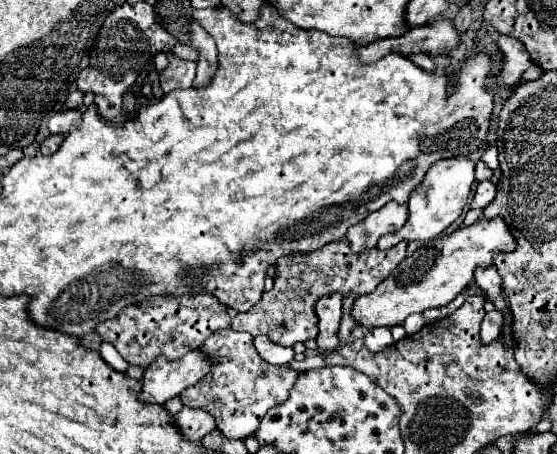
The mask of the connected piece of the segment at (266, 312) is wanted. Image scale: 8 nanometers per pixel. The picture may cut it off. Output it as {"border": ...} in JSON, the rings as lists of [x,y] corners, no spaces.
{"border":[[[346,239],[334,241],[316,249],[314,253],[292,253],[290,257],[282,257],[276,265],[274,289],[262,295],[258,305],[246,313],[238,313],[232,319],[232,329],[248,331],[252,337],[268,337],[272,343],[292,347],[296,341],[308,341],[318,337],[318,315],[314,305],[320,297],[328,293],[342,293],[346,299],[350,293],[356,297],[374,291],[406,257],[406,241],[400,241],[392,249],[370,249],[362,253],[352,253],[350,243]]]}

